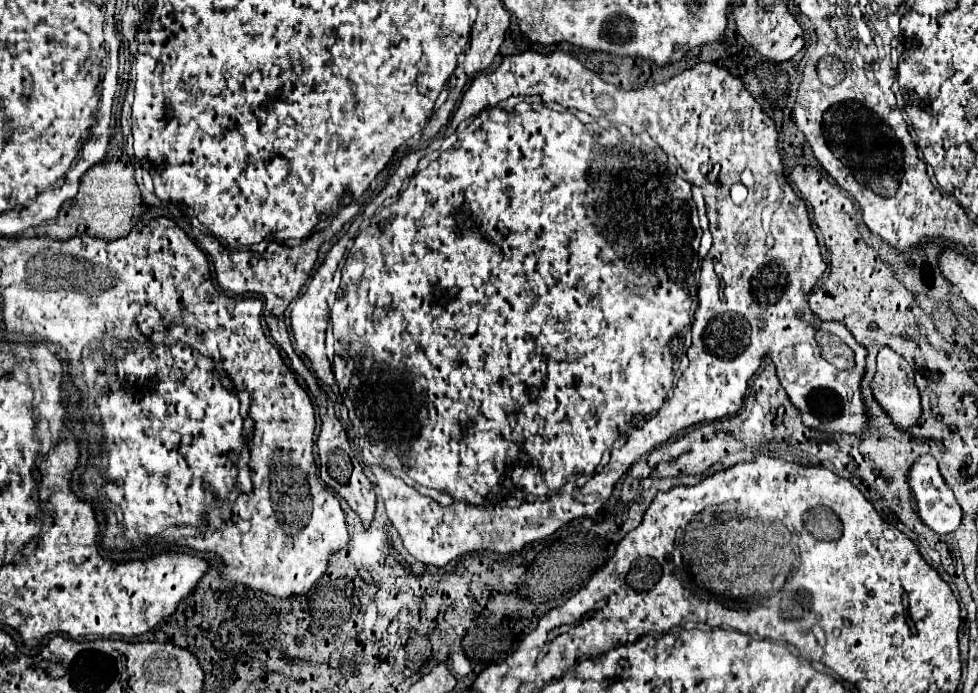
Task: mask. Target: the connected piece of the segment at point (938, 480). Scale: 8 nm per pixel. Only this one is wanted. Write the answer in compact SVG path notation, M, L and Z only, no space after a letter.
M931 455L915 459L907 471L907 483L917 495L919 517L939 535L955 531L961 523L961 507L957 505L953 491L946 485L937 461Z

